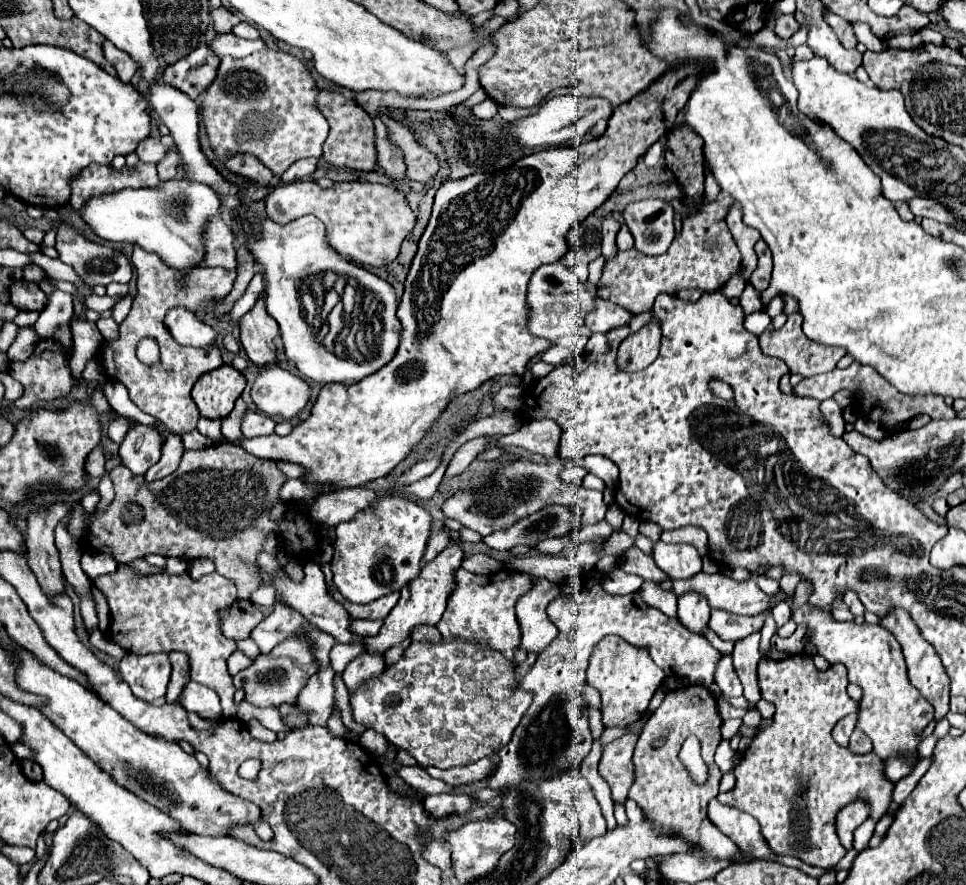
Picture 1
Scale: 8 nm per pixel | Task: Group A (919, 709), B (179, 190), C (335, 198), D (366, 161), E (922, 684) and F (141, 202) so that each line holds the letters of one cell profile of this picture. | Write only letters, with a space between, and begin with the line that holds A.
A
B F
C
D
E

